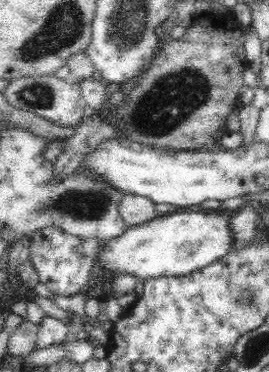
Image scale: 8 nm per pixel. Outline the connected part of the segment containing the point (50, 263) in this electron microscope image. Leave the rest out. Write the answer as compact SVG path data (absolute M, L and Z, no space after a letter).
M46 227L31 236L27 260L36 269L40 284L44 284L55 295L74 296L88 282L94 268L94 258L100 252L103 242L98 239L76 238L56 227Z

